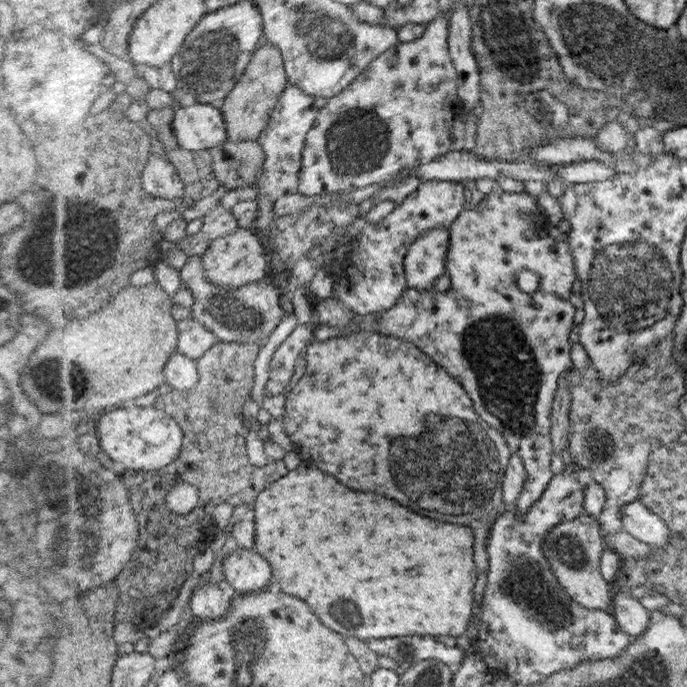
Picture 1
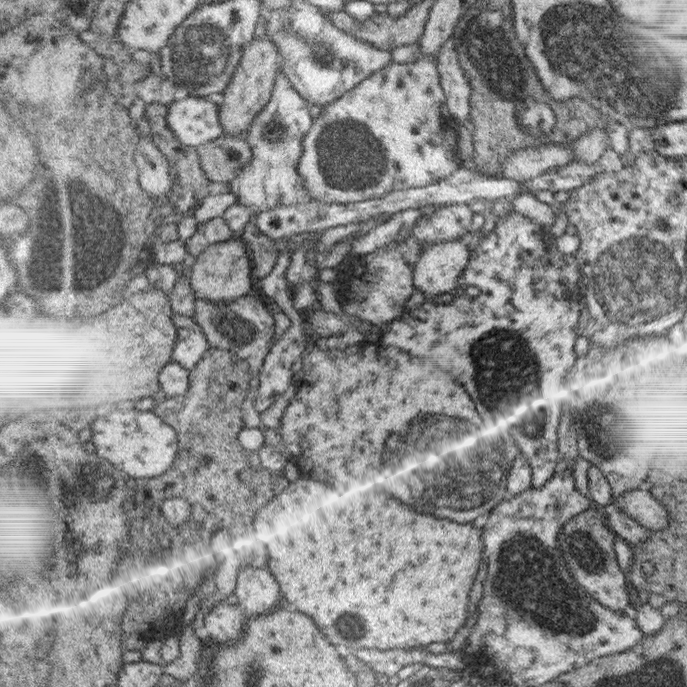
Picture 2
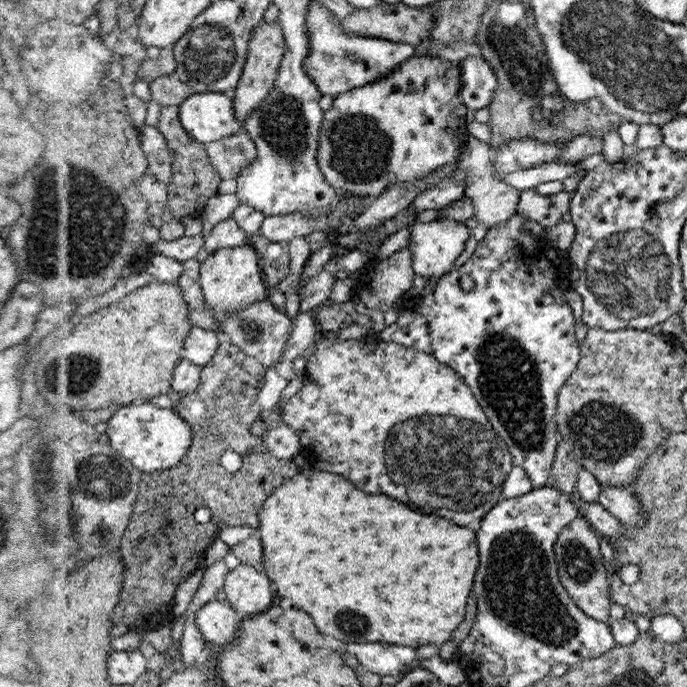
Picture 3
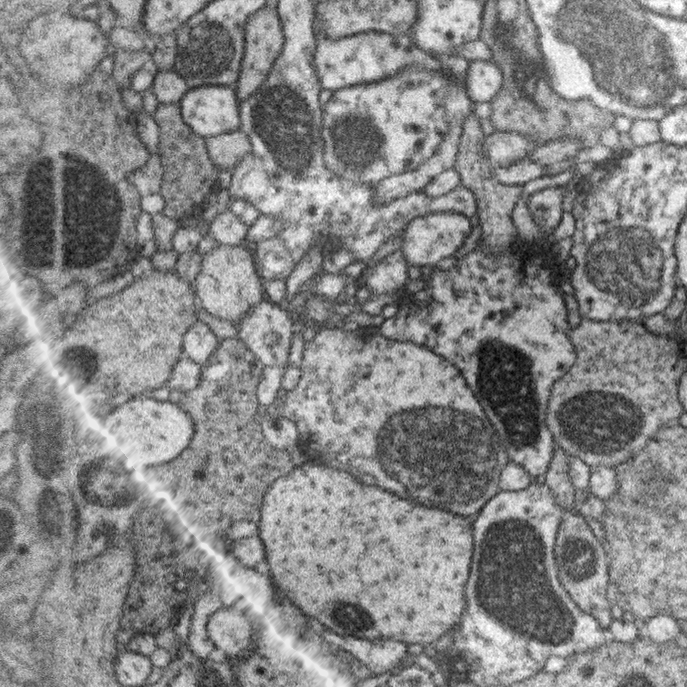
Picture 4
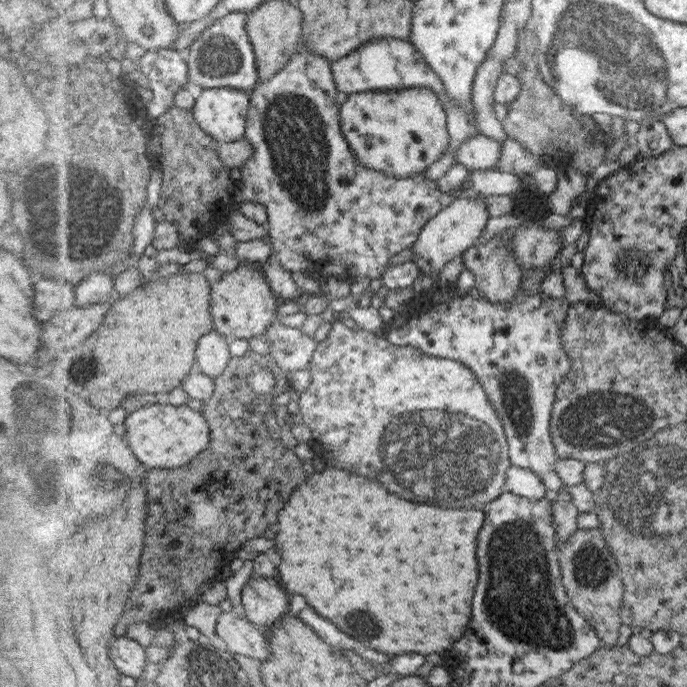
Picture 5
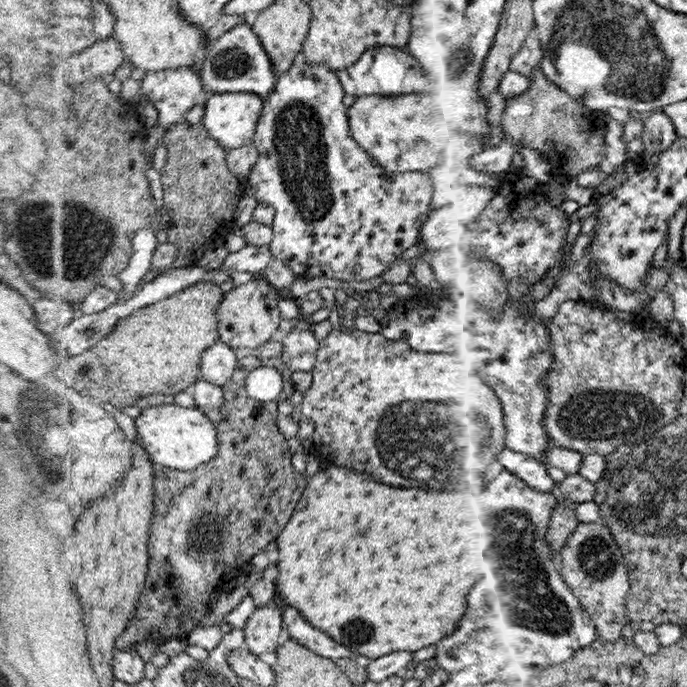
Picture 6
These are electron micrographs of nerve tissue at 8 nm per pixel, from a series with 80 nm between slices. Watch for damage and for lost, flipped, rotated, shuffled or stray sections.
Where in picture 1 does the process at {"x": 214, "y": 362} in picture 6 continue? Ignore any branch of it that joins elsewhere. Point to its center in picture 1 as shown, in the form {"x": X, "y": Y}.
{"x": 198, "y": 340}

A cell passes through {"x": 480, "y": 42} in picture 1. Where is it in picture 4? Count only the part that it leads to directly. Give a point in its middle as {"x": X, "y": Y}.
{"x": 527, "y": 105}

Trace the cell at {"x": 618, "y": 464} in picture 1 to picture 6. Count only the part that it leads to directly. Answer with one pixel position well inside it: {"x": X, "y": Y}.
{"x": 621, "y": 377}

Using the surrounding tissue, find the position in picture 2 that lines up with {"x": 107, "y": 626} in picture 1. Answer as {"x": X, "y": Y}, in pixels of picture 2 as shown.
{"x": 110, "y": 634}

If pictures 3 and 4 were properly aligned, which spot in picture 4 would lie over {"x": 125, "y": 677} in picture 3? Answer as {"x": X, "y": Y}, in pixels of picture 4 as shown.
{"x": 129, "y": 682}

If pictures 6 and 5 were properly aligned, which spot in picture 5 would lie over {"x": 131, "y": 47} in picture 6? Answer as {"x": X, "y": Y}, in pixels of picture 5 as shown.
{"x": 129, "y": 26}

